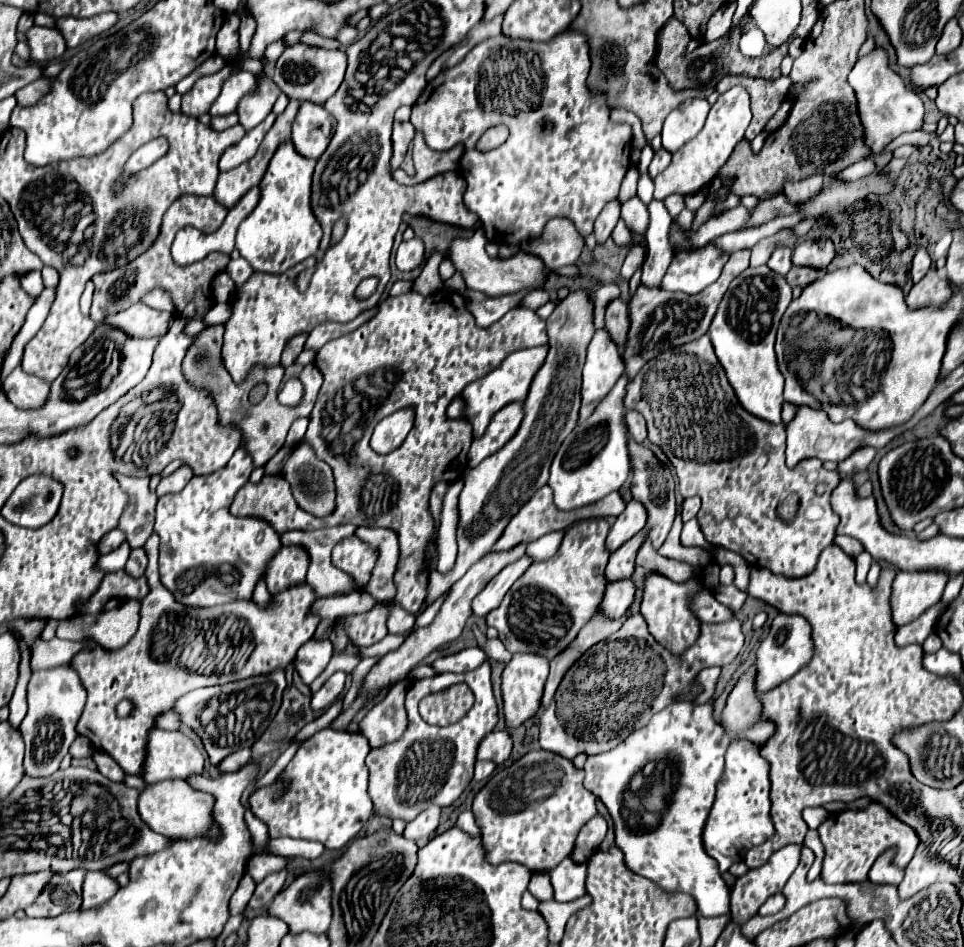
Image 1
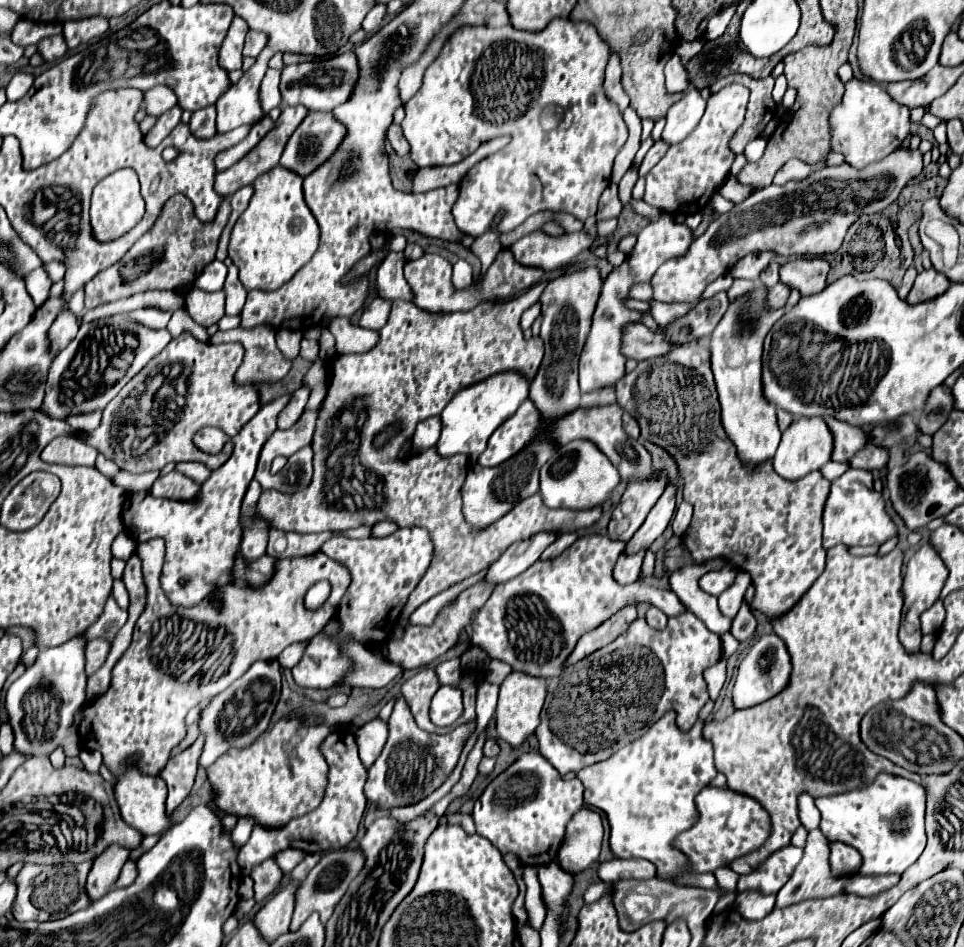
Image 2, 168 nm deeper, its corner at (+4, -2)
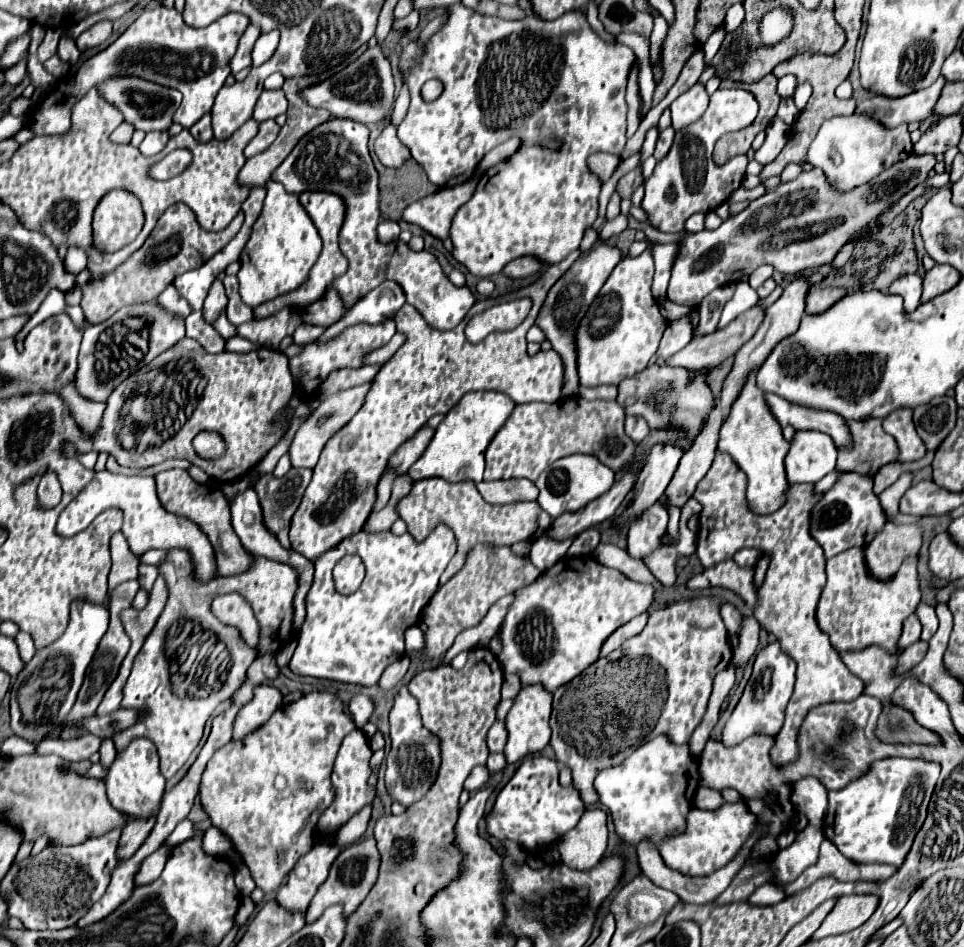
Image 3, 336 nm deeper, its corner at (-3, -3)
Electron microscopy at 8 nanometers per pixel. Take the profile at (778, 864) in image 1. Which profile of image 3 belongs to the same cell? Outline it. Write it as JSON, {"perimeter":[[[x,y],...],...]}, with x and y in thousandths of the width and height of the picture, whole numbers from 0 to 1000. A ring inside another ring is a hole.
{"perimeter":[[[837,872],[833,879],[827,881],[827,887],[821,893],[808,898],[802,912],[806,929],[821,931],[837,914],[845,912],[848,902],[850,902],[850,891],[854,885],[856,881],[852,872]]]}

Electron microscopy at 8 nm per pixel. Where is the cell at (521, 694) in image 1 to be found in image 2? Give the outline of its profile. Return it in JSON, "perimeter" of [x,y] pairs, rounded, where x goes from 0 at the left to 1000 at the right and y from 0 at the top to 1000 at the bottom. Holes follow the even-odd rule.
{"perimeter":[[[531,709],[519,723],[519,736],[515,747],[515,774],[521,782],[537,789],[560,763],[560,751],[566,736],[566,717],[554,717],[552,713],[541,713],[541,709]]]}

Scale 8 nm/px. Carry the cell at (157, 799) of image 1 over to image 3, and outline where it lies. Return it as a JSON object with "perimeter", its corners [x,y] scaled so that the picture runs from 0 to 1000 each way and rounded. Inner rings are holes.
{"perimeter":[[[136,781],[126,794],[121,794],[119,805],[109,819],[111,843],[123,857],[130,857],[136,864],[155,864],[165,857],[169,843],[169,819],[165,815],[165,798],[163,790],[159,790],[157,781]]]}

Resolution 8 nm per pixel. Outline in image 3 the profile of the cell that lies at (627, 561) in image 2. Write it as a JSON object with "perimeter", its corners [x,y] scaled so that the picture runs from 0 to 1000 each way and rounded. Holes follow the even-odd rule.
{"perimeter":[[[679,530],[675,536],[671,536],[667,543],[663,543],[652,558],[650,568],[650,583],[655,589],[665,591],[673,583],[686,577],[686,564],[692,558],[694,543],[688,534],[688,530]]]}

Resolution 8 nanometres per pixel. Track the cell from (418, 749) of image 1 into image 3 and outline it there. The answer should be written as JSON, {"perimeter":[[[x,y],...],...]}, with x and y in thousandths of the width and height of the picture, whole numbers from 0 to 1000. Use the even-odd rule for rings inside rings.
{"perimeter":[[[418,724],[408,741],[406,754],[406,794],[401,798],[401,815],[399,815],[399,830],[408,845],[416,847],[418,851],[426,851],[428,847],[437,845],[441,836],[449,830],[455,811],[455,784],[445,771],[439,769],[433,739],[424,733],[422,724]]]}

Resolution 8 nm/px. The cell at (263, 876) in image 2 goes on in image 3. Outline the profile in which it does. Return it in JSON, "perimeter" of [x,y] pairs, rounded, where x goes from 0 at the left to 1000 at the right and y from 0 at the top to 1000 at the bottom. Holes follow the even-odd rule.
{"perimeter":[[[321,731],[312,739],[287,748],[279,762],[267,769],[262,777],[254,777],[254,781],[240,781],[217,803],[209,824],[209,851],[219,870],[238,883],[242,898],[250,902],[260,927],[275,944],[283,944],[306,910],[325,895],[329,866],[348,841],[343,830],[345,805],[354,781],[366,769],[368,762],[350,735],[341,731]]]}

